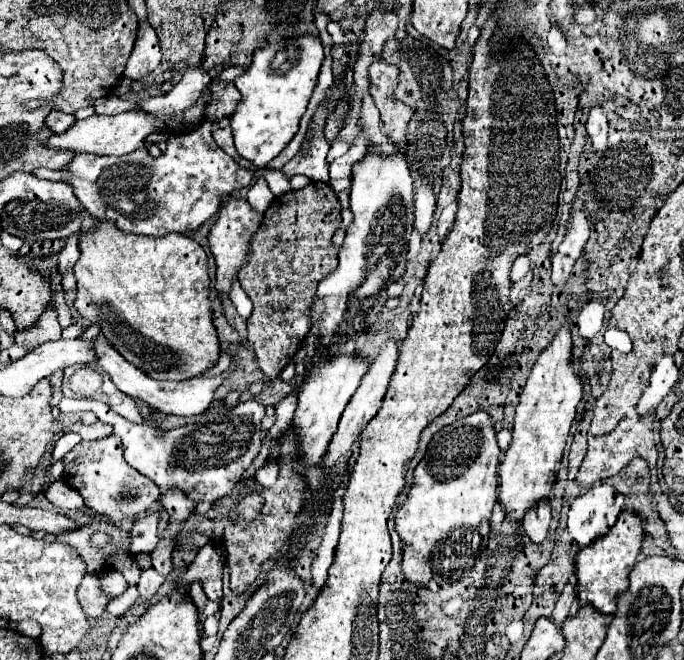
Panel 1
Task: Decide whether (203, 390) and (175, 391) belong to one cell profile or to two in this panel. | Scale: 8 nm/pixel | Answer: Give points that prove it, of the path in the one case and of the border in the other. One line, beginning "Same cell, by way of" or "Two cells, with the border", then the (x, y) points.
Same cell, by way of (189, 397)

